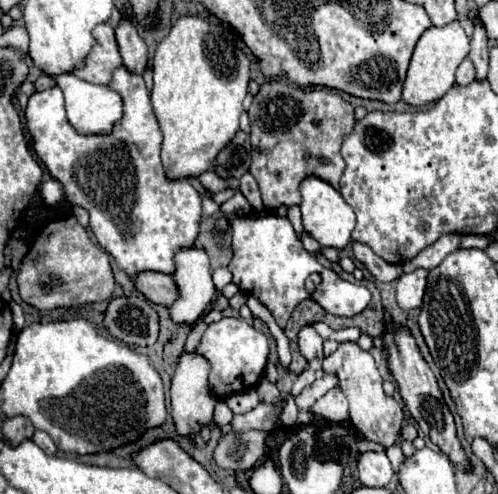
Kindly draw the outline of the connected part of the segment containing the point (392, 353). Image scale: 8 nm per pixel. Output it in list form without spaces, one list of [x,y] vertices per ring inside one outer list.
[[[387,318],[387,332],[383,334],[383,344],[385,348],[389,350],[389,356],[387,356],[387,362],[389,362],[389,370],[399,386],[399,392],[401,392],[401,398],[407,406],[407,410],[411,412],[413,420],[419,424],[419,428],[429,436],[429,440],[433,440],[433,444],[439,446],[439,450],[451,460],[451,464],[461,470],[461,472],[469,472],[471,470],[471,464],[469,464],[469,458],[467,454],[463,452],[461,448],[461,442],[457,438],[457,432],[455,432],[455,420],[453,420],[453,414],[449,412],[445,400],[443,400],[443,394],[439,390],[439,384],[431,372],[431,368],[427,366],[427,362],[423,360],[417,344],[415,344],[415,338],[405,330],[405,328],[397,328],[389,318]]]

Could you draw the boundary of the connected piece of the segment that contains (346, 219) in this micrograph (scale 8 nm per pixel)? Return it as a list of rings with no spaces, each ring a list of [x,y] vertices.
[[[309,176],[301,182],[301,214],[303,214],[303,228],[307,234],[311,234],[323,248],[331,246],[337,250],[343,250],[351,242],[351,232],[355,228],[355,214],[351,206],[343,200],[343,196],[331,188],[327,182]]]

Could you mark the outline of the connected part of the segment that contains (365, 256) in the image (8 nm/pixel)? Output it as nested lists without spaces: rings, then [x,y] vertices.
[[[353,242],[353,254],[381,282],[393,282],[393,280],[397,280],[403,274],[399,264],[387,264],[369,246],[365,246],[361,242]]]

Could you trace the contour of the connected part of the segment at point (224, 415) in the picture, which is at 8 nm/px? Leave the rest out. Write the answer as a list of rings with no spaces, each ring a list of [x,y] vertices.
[[[219,402],[217,404],[217,408],[215,408],[215,424],[217,426],[225,426],[225,424],[229,424],[231,422],[231,418],[233,418],[233,412],[223,404],[223,402]]]

